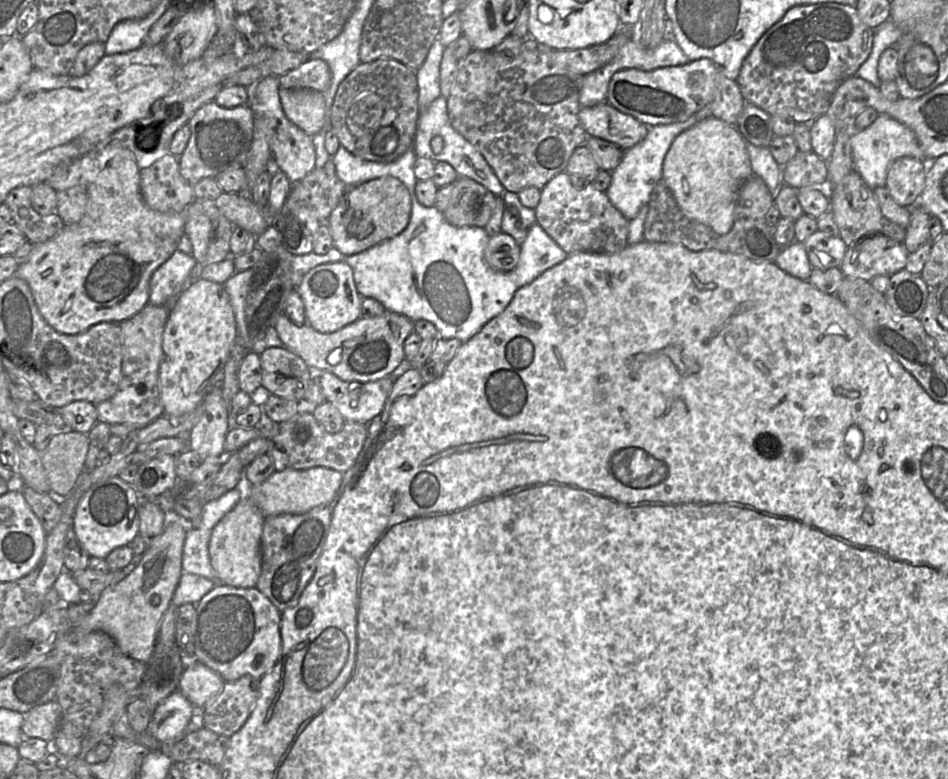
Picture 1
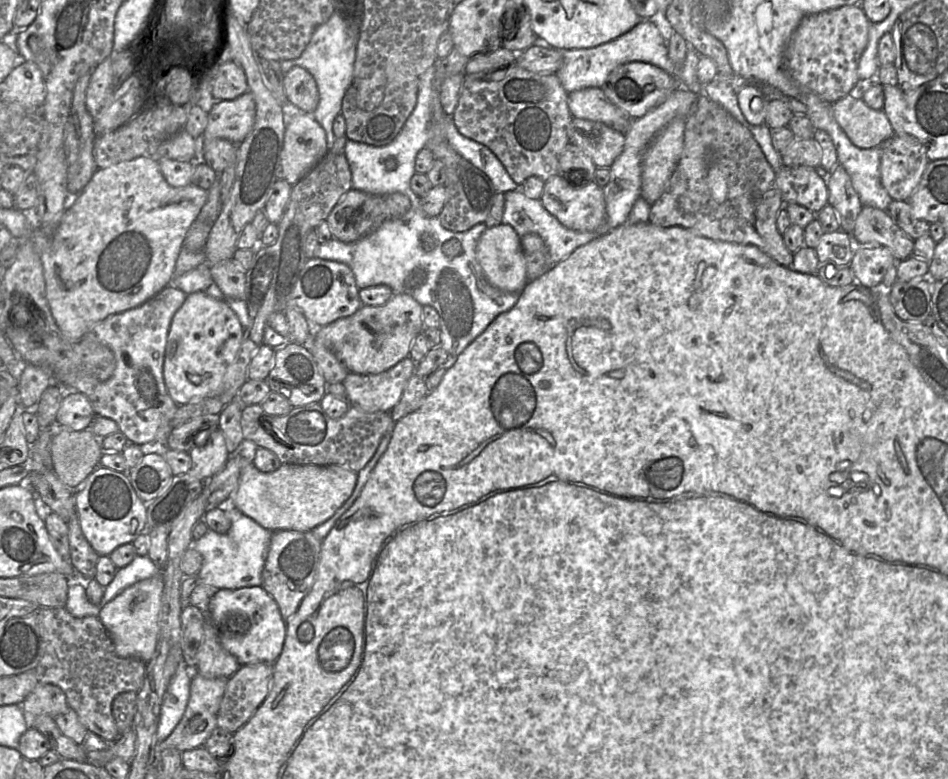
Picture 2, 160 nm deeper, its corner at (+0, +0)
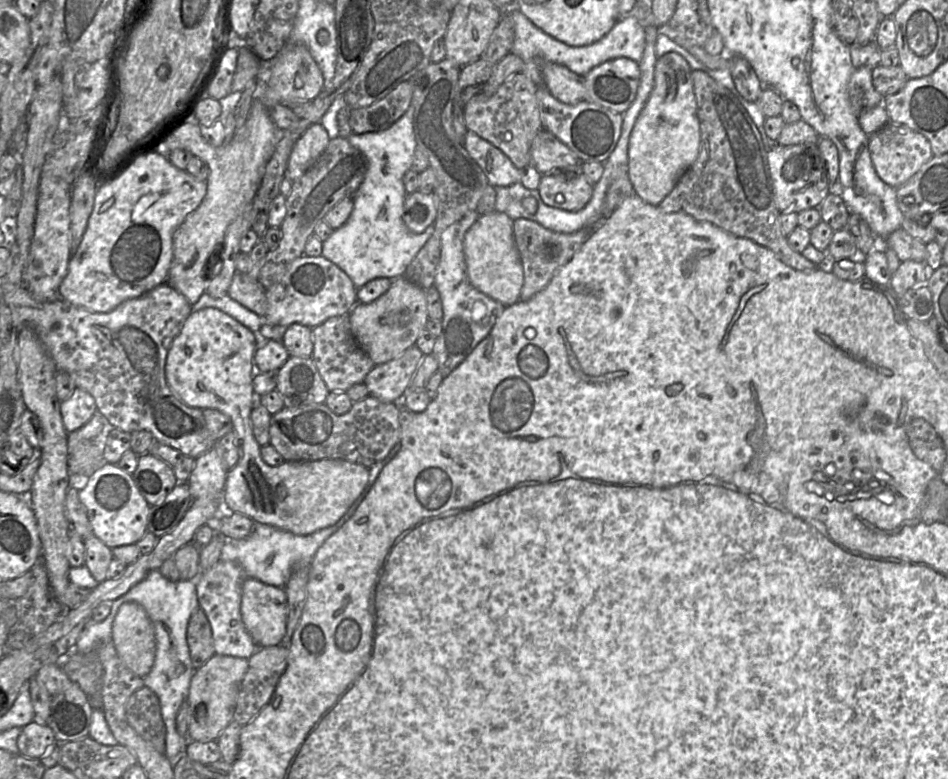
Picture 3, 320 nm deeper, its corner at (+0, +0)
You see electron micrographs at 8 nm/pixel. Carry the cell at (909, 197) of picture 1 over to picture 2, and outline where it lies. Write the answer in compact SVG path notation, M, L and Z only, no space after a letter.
M893 134L881 146L880 175L894 200L908 201L929 163L926 146L907 134Z

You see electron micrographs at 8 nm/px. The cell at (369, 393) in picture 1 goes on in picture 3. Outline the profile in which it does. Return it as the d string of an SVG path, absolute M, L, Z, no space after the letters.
M415 344L398 358L375 365L363 382L369 394L384 402L402 403L423 356Z

